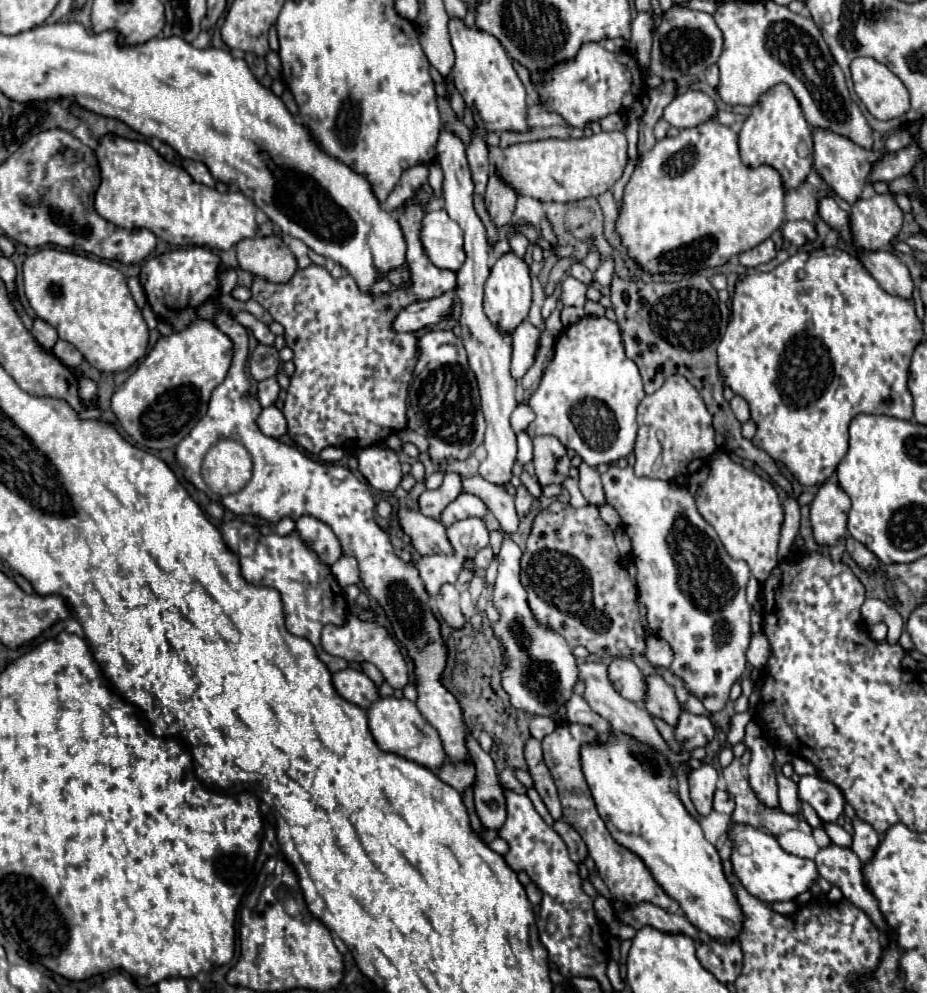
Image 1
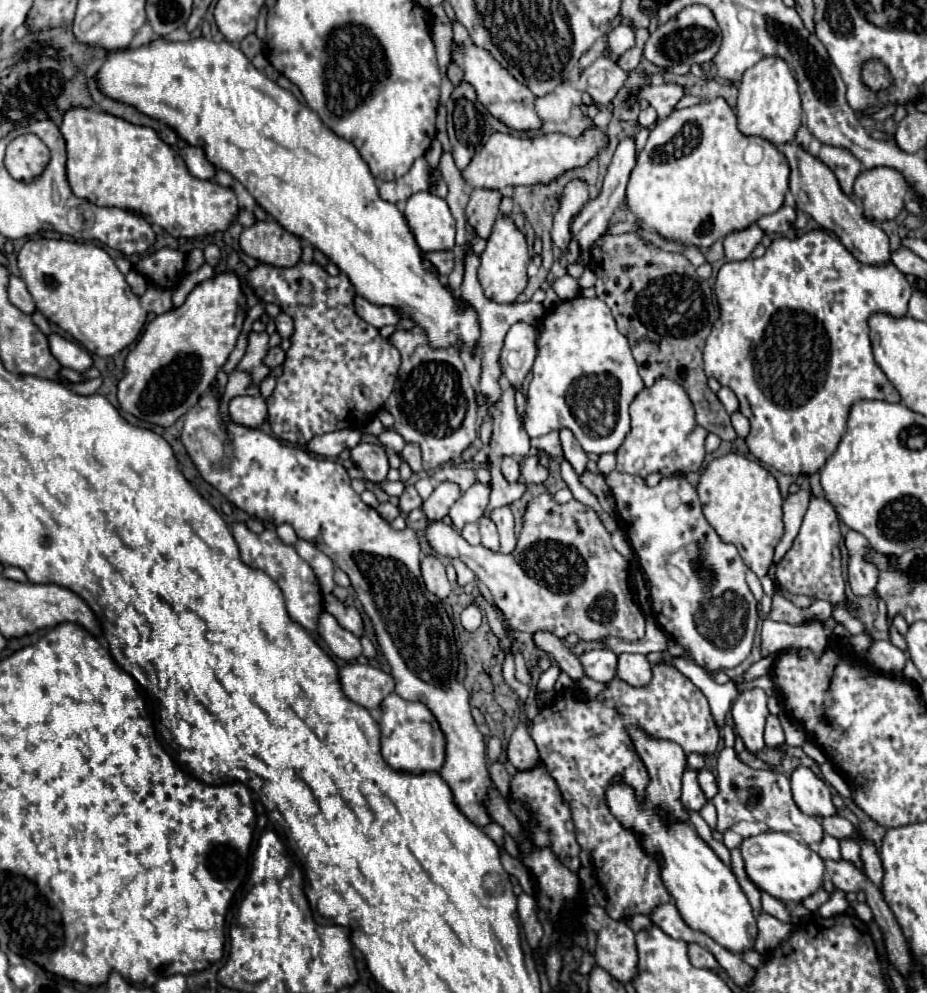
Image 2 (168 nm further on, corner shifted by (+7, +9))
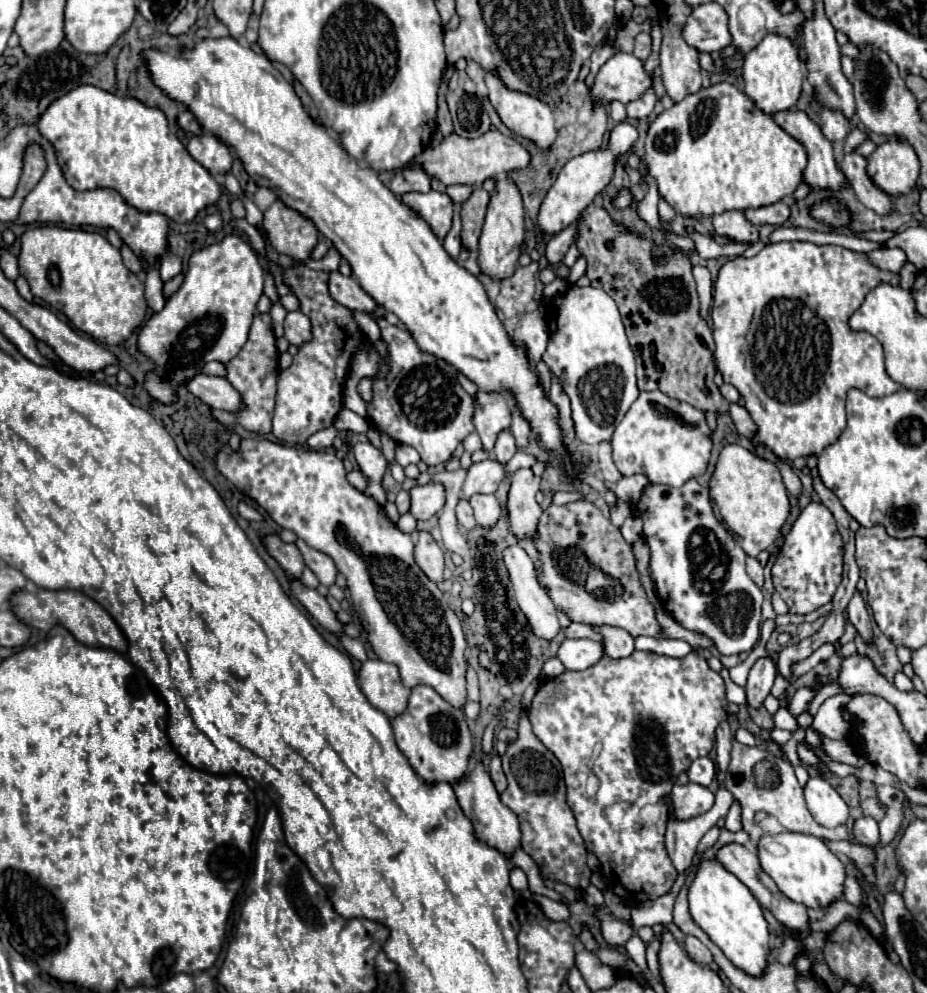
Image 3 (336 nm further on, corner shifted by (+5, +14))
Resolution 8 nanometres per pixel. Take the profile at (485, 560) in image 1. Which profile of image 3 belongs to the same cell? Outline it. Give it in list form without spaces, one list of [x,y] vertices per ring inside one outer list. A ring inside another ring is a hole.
[[[460,500],[458,502],[458,508],[456,508],[456,518],[458,522],[466,528],[466,530],[474,530],[476,528],[476,522],[474,522],[474,516],[472,516],[472,508],[466,500]]]

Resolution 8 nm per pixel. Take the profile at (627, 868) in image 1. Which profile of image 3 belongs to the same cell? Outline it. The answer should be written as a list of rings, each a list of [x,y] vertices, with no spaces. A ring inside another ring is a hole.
[[[638,650],[620,660],[604,656],[584,672],[564,672],[558,678],[544,680],[536,692],[528,710],[534,734],[560,760],[568,806],[578,820],[578,830],[586,848],[596,854],[602,866],[602,876],[608,880],[614,894],[626,904],[660,898],[670,892],[678,878],[678,872],[664,850],[668,822],[664,798],[672,790],[678,774],[696,758],[708,756],[714,748],[716,724],[728,718],[726,704],[722,676],[710,670],[696,650],[684,658],[666,658]],[[590,768],[600,782],[594,794],[586,792]]]

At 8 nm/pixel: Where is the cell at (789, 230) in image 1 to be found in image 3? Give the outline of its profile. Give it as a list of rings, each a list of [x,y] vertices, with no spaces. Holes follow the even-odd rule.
[[[776,202],[770,206],[762,206],[756,210],[746,210],[744,212],[746,218],[754,224],[754,226],[762,226],[762,224],[770,224],[770,226],[782,226],[788,222],[790,218],[790,206],[784,202]]]

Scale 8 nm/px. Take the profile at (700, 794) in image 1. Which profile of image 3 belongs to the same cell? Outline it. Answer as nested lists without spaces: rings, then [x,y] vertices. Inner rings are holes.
[[[688,782],[688,784],[676,784],[672,788],[672,804],[674,804],[674,816],[684,820],[698,814],[704,814],[714,804],[714,792],[706,786]]]

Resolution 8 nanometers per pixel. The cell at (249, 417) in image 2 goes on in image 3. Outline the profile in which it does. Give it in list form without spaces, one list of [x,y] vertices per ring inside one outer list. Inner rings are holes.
[[[198,374],[188,382],[188,390],[200,400],[204,400],[210,408],[224,412],[244,410],[244,400],[240,398],[240,392],[226,378]]]

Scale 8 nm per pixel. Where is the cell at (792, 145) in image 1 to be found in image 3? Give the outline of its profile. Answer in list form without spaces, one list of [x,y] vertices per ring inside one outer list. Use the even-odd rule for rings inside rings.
[[[776,34],[764,36],[764,40],[744,56],[744,94],[756,104],[764,114],[776,114],[780,110],[792,110],[798,104],[802,82],[804,82],[804,64],[798,56],[794,44]]]

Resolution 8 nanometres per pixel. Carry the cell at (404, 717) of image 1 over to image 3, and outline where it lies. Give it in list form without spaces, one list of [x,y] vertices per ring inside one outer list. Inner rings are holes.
[[[416,686],[412,688],[412,694],[408,698],[408,706],[402,714],[392,718],[392,730],[398,750],[408,758],[414,772],[426,780],[426,782],[454,782],[460,780],[470,770],[470,754],[474,750],[472,744],[472,732],[468,728],[466,716],[462,710],[452,708],[448,702],[444,702],[430,686]]]

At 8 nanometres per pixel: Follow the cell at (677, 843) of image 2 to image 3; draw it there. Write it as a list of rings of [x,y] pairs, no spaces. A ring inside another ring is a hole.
[[[704,858],[692,884],[688,886],[688,904],[694,922],[732,960],[734,966],[752,976],[762,974],[770,956],[768,922],[764,920],[758,900],[732,872],[724,870],[720,862]]]

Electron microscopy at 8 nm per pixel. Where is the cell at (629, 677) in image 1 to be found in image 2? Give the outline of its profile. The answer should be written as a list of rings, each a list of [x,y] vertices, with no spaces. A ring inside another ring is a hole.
[[[606,647],[582,653],[580,663],[584,675],[588,675],[598,683],[608,683],[616,675],[616,655]]]

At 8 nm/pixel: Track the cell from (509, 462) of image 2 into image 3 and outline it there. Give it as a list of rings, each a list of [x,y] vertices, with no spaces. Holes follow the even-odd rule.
[[[510,430],[502,432],[496,440],[496,446],[492,450],[492,456],[498,460],[498,462],[510,462],[510,458],[516,454],[516,444],[514,444],[514,436],[510,434]]]

